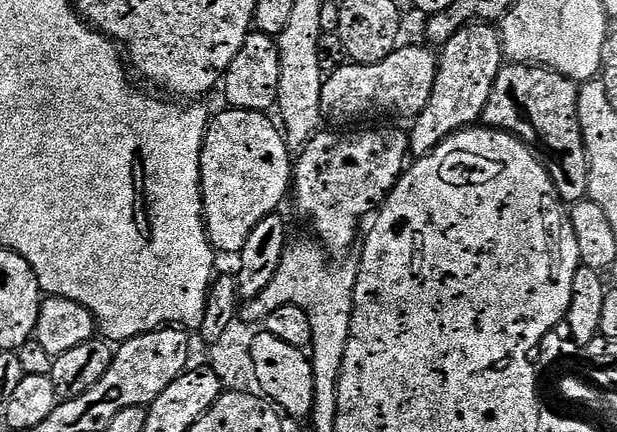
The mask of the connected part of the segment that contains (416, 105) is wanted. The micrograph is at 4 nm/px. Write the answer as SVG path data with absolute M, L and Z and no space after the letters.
M427 44L423 46L402 45L379 63L356 64L347 62L339 67L323 83L321 108L329 121L355 122L365 117L395 114L408 122L418 119L427 108L436 86L440 55Z

